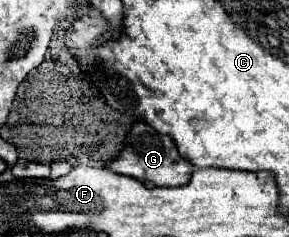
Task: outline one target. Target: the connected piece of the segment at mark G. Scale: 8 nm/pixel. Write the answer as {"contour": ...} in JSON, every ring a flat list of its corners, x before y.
{"contour":[[146,122,132,124,132,132,128,132,128,144,124,144,124,152,120,152,116,160,110,160,106,168,116,174,124,174,146,184,150,182,154,186,182,186,184,182,188,182,188,176,194,170,194,166,178,154,178,148,172,142,172,138,158,134]]}

